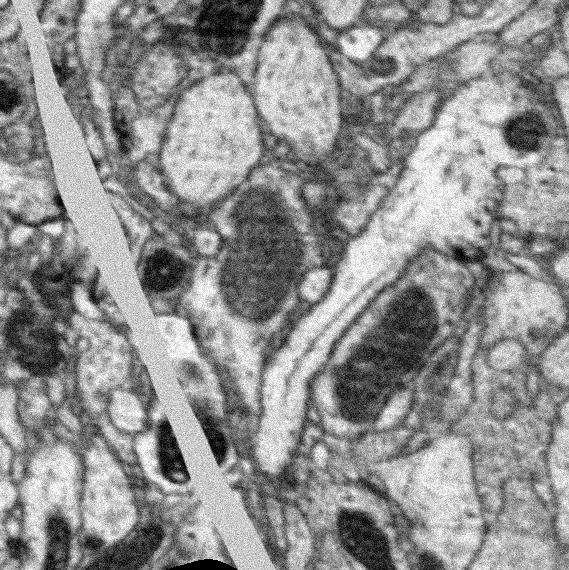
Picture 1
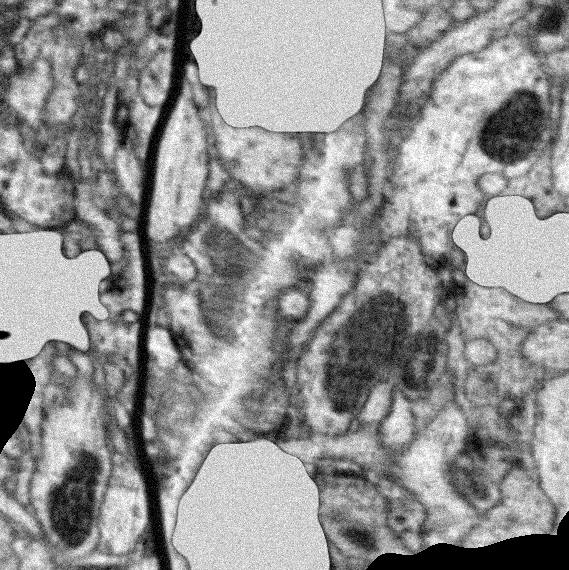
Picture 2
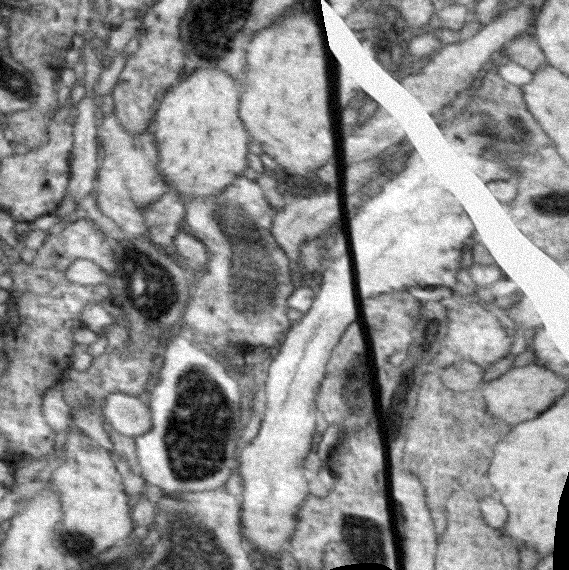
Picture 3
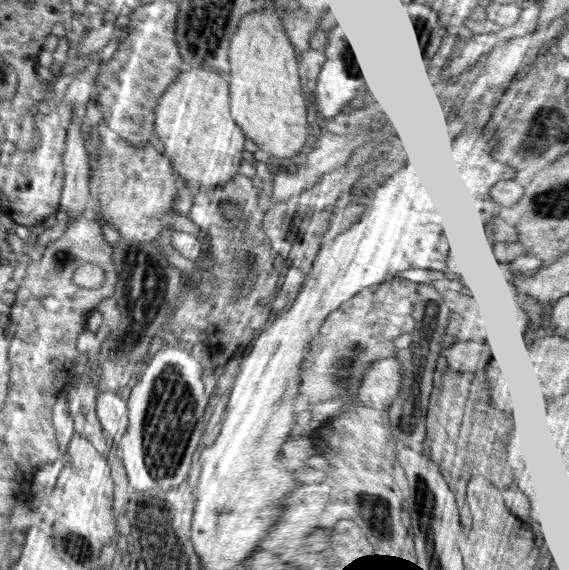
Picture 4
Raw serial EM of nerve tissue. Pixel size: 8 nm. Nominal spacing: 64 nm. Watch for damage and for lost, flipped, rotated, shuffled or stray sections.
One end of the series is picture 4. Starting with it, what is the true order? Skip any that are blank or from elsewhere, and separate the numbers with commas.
4, 3, 1, 2

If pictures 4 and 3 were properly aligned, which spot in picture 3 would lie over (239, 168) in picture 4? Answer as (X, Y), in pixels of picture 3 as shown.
(240, 169)

